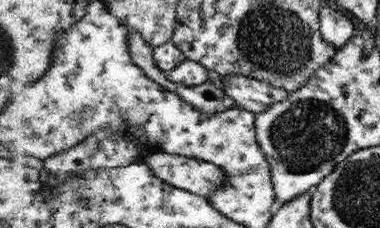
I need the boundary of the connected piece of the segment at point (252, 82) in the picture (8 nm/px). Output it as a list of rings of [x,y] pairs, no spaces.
[[[246,75],[223,76],[222,82],[226,92],[235,98],[237,107],[256,114],[289,97],[288,91]]]

